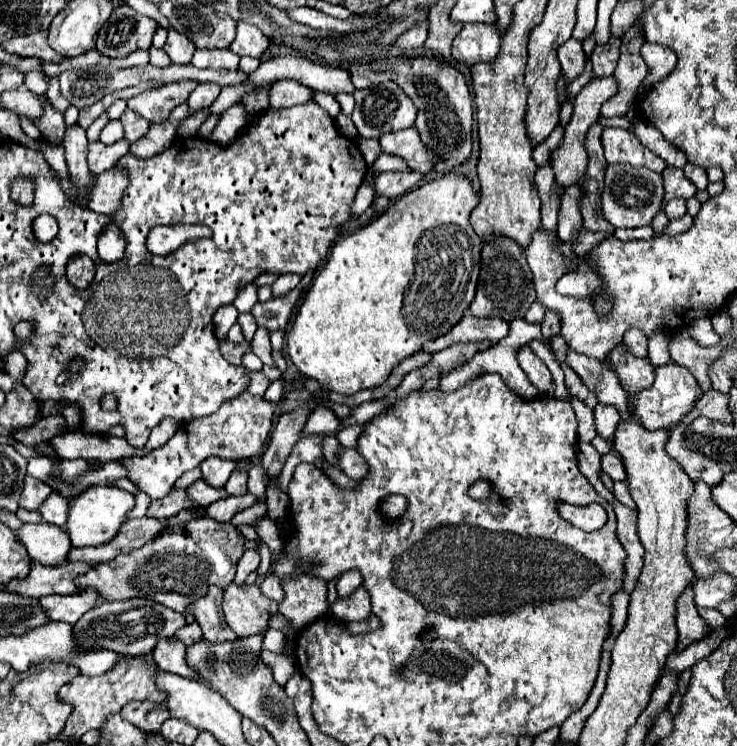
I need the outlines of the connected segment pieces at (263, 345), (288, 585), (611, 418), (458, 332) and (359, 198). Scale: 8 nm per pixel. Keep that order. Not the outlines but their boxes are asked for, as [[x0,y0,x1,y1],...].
[[252,327,276,367],[280,575,328,625],[594,403,620,441],[422,315,506,353],[350,183,374,215]]

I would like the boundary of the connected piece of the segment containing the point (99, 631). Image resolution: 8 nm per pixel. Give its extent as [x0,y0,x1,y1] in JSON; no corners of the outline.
[74,597,184,655]

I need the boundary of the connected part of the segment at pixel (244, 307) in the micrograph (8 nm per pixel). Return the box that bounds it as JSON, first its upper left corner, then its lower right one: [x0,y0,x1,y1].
[234,285,258,313]

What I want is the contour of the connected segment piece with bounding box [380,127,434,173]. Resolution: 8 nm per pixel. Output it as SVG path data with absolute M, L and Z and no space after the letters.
M414 127L382 135L380 147L384 153L402 157L414 171L430 173L432 169L434 155L430 155L430 151L422 145L422 141L418 141L418 131Z

